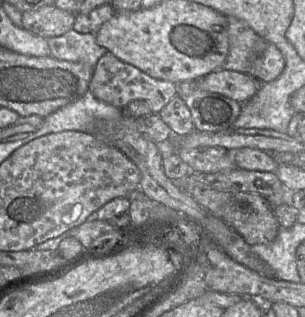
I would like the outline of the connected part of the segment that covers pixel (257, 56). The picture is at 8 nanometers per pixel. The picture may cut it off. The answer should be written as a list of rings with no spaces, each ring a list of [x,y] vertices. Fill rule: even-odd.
[[[234,16],[226,17],[229,50],[222,69],[248,73],[262,83],[278,78],[285,67],[285,58],[281,51],[274,44],[258,35],[245,21]]]

